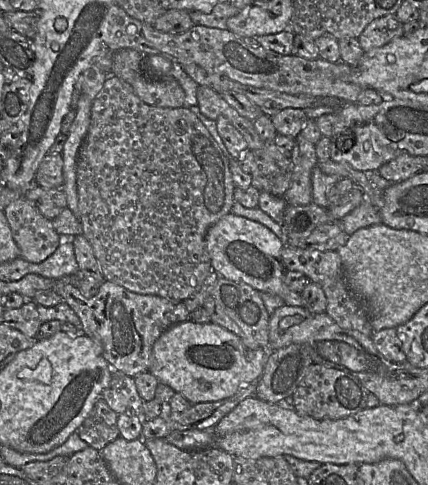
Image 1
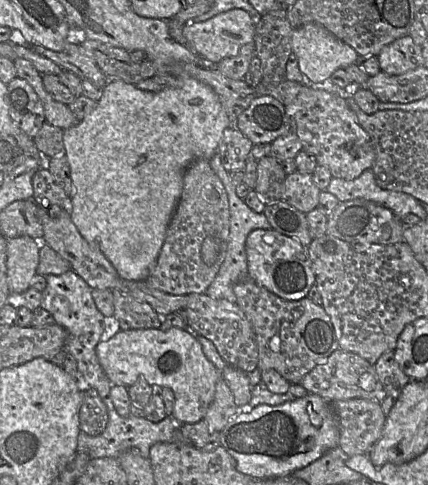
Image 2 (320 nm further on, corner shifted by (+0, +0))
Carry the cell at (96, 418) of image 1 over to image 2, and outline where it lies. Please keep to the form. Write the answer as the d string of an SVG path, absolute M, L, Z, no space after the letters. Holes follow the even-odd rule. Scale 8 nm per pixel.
M89 388L82 392L79 410L80 431L89 436L98 436L108 423L108 411L98 392Z

